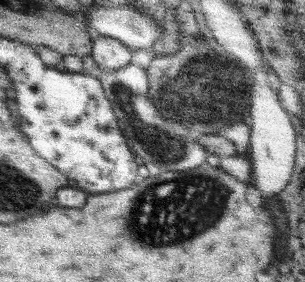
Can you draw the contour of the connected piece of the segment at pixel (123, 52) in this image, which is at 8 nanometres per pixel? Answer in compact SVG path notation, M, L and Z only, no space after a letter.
M97 37L93 40L91 52L99 69L116 73L130 63L131 48L122 41L110 37Z

